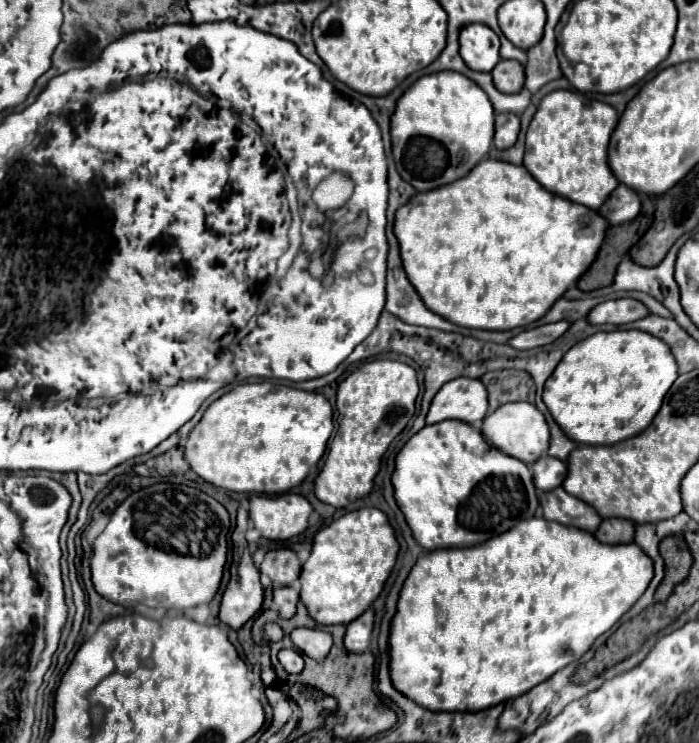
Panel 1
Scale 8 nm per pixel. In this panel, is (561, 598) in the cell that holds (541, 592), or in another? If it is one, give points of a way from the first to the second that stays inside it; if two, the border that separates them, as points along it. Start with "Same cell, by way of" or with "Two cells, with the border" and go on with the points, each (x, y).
Same cell, by way of (551, 595)

